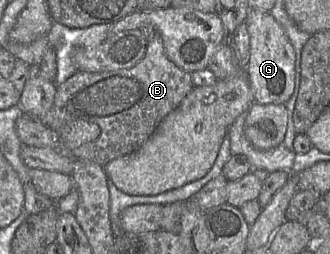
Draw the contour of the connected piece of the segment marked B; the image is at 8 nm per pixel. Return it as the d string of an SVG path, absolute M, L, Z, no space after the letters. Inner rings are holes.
M156 33L155 36L147 44L144 57L138 63L136 63L133 67L128 69L119 69L119 70L106 71L106 72L77 71L72 77L66 80L63 84L58 85L56 89L54 104L50 109L50 111L46 114L42 123L44 123L53 131L55 131L58 134L59 138L61 138L62 133L69 132L69 129L75 123L78 123L78 122L96 123L100 128L99 136L95 140L85 143L80 147L76 148L70 154L75 160L89 160L89 161L98 163L102 166L105 166L112 159L130 154L131 152L139 148L153 134L153 132L155 131L156 127L161 122L161 120L180 104L180 102L192 90L193 87L194 86L192 84L191 74L179 68L171 60L168 59L164 51L161 36L159 33Z

